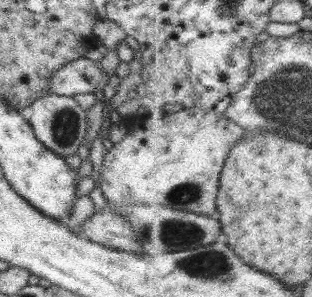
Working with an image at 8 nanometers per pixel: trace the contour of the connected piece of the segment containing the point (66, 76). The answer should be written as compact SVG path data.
M84 57L68 62L51 76L49 92L63 97L92 93L96 88L90 84L86 70L97 68L98 64L96 62Z

